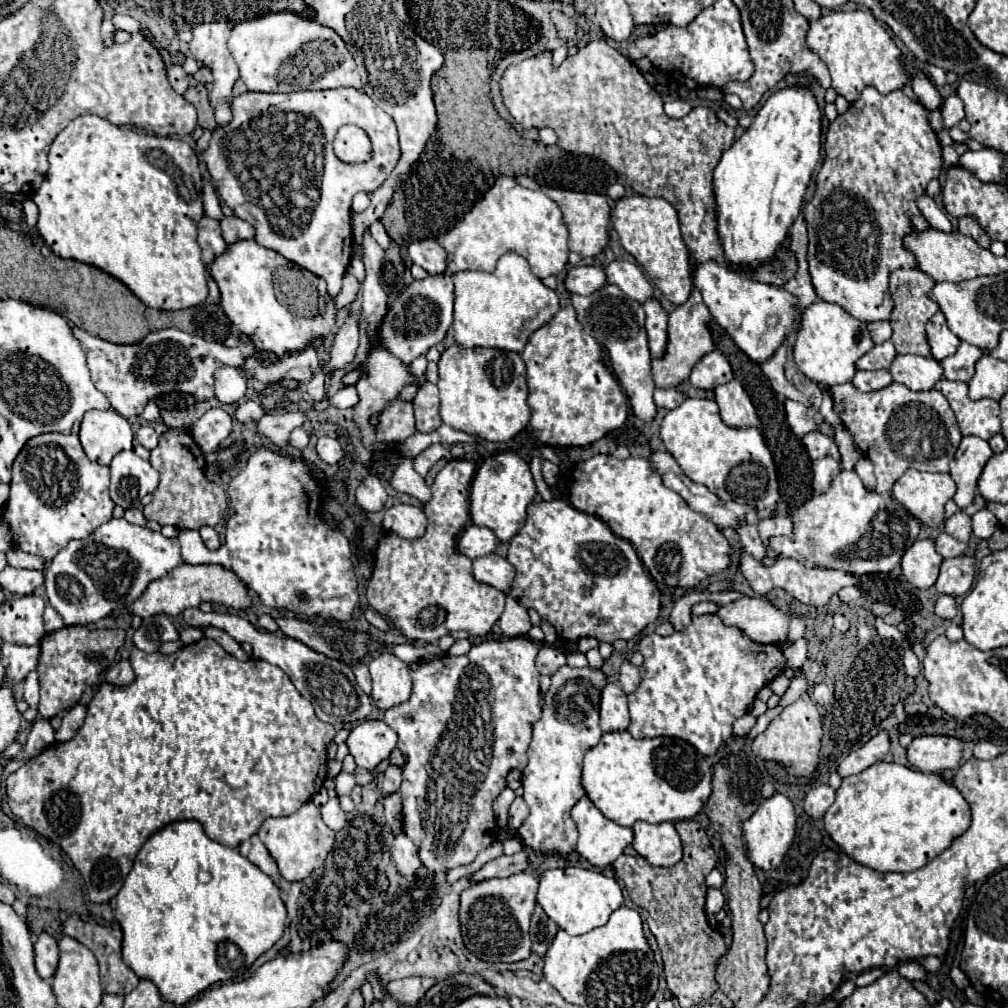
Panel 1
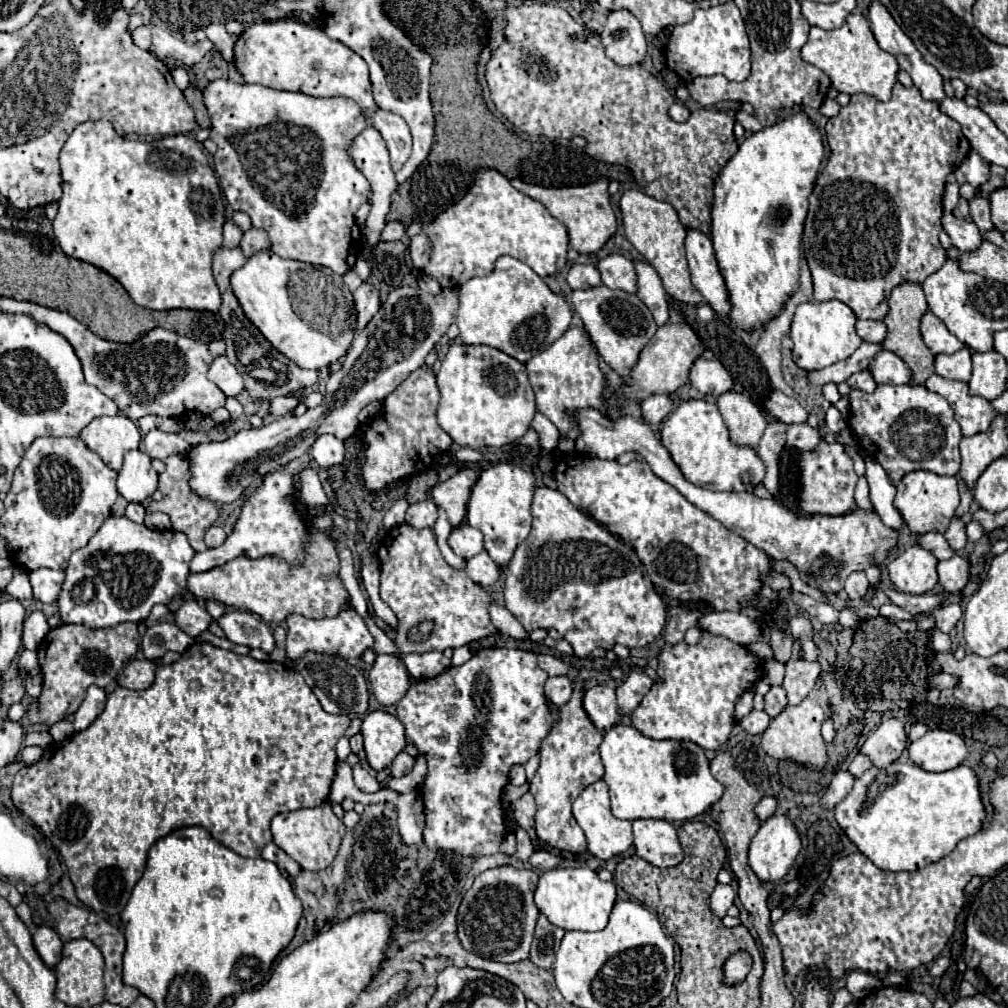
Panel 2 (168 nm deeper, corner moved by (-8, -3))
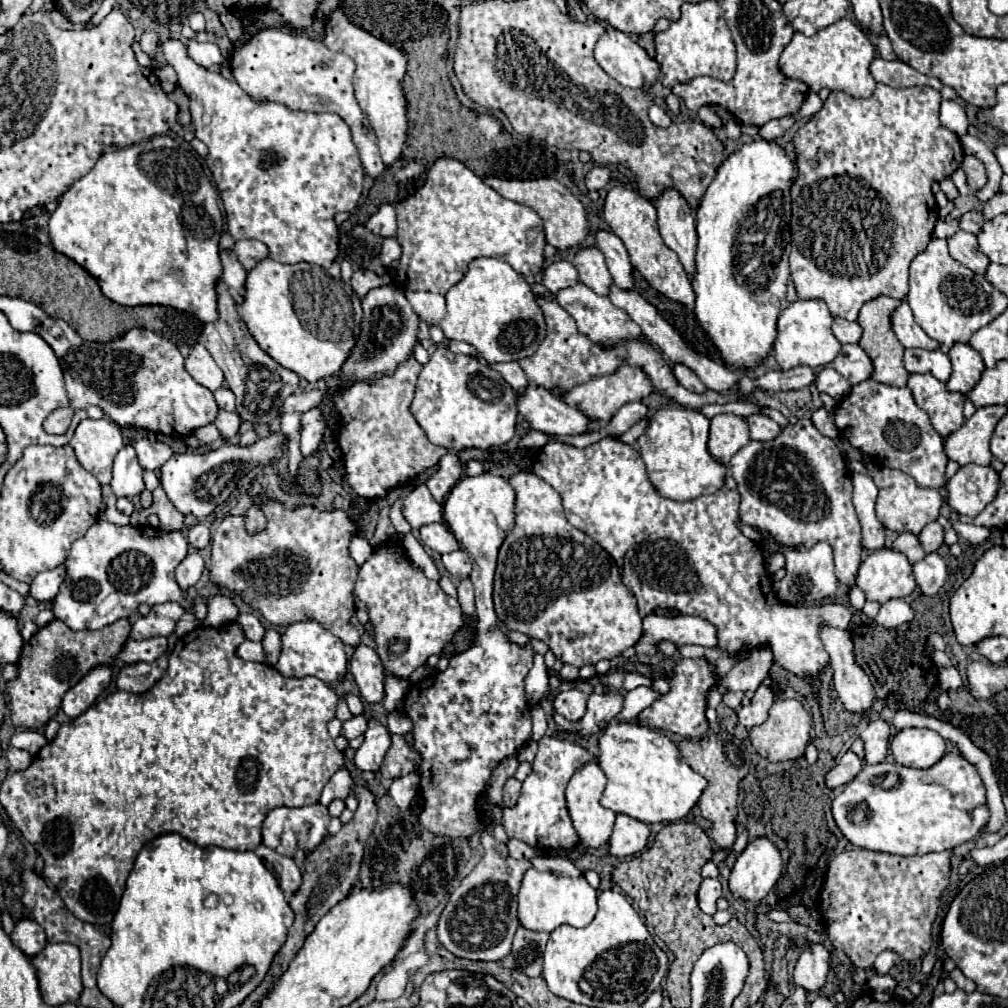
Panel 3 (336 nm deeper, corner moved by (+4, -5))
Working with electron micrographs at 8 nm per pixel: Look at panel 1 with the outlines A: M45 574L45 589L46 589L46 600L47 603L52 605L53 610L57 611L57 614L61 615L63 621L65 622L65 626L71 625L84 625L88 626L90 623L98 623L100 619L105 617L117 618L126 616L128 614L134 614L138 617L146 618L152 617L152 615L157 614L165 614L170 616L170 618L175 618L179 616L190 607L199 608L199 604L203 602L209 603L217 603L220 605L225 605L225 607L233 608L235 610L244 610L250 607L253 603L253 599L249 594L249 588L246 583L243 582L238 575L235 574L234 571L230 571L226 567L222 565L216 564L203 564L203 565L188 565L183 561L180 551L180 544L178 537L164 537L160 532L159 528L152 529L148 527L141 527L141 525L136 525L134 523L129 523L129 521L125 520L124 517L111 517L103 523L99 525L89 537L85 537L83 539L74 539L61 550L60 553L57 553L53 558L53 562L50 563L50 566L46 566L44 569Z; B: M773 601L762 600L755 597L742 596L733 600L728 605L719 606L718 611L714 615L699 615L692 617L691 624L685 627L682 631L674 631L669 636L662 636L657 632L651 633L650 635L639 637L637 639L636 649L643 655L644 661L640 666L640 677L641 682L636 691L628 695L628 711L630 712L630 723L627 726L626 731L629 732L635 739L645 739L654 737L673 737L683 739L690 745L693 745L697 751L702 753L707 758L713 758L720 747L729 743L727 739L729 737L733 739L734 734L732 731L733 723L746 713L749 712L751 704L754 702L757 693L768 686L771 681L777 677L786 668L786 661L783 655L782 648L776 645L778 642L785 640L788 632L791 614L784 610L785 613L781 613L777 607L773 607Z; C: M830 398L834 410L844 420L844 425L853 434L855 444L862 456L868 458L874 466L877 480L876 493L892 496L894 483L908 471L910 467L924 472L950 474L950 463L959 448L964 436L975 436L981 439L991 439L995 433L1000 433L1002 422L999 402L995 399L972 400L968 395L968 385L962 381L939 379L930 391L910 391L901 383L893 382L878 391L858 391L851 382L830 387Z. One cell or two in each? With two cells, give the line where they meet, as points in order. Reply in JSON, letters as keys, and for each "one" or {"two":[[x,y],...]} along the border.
{"A":{"two":[[183,562],[175,566],[163,577],[153,580],[139,597],[109,616]]},"B":{"two":[[717,614],[726,625],[734,626],[742,634],[755,642],[775,644]]},"C":{"two":[[933,389],[937,390],[947,401],[956,419],[957,426],[964,435]]}}

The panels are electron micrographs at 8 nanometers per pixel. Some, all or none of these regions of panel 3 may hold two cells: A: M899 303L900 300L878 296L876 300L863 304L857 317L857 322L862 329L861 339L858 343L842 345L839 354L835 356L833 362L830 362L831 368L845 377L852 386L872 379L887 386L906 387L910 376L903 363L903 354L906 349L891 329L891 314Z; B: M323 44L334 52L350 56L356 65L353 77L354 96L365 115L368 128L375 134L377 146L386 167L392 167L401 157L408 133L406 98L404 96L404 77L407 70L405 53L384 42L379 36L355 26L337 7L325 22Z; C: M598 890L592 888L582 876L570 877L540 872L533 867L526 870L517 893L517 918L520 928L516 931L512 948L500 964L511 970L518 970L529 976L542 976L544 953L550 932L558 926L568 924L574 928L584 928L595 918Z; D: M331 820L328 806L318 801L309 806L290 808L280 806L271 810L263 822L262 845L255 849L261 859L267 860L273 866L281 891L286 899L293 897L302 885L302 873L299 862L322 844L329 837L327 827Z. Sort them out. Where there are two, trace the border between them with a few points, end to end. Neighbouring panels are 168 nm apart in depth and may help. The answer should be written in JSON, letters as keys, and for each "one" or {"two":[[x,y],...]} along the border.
{"A":{"two":[[858,342],[858,345],[872,364],[870,378]]},"B":"one","C":{"two":[[520,927],[533,931],[547,931],[549,933]]},"D":{"two":[[262,845],[283,855],[293,857],[298,862]]}}

